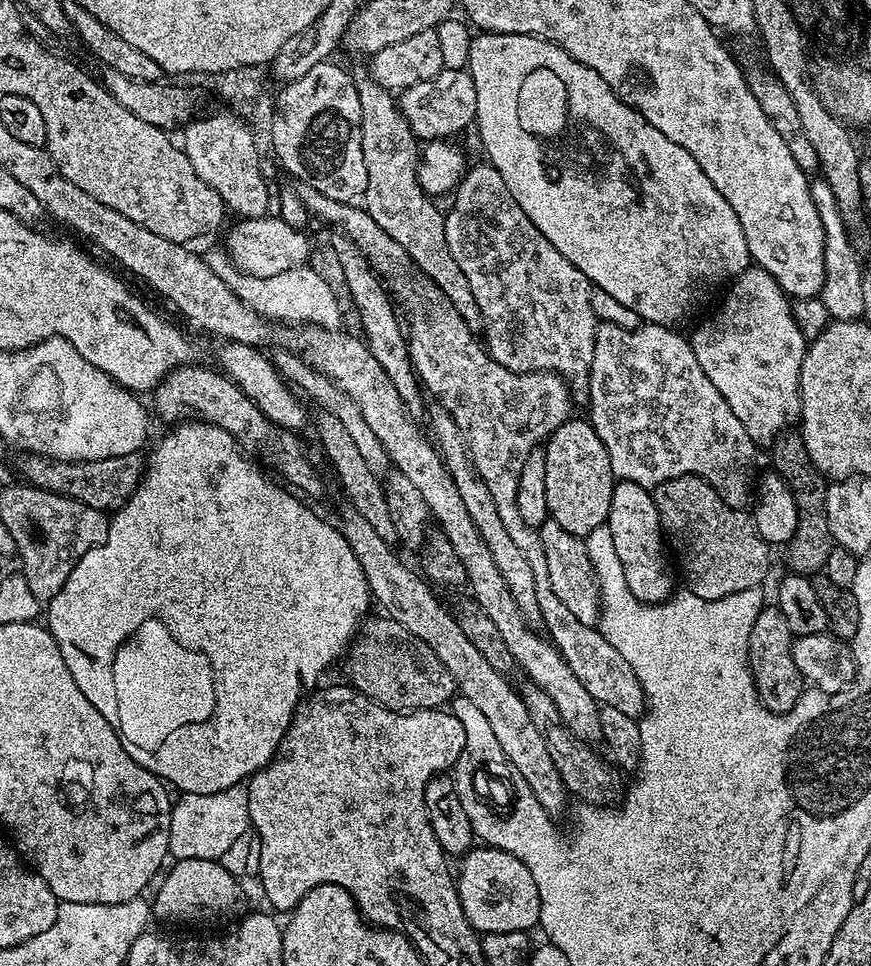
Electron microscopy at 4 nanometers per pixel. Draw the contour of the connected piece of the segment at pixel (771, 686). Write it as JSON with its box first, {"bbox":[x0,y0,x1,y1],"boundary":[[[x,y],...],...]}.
{"bbox":[746,606,806,712],"boundary":[[[778,606],[759,609],[758,618],[752,619],[752,630],[746,649],[746,663],[752,667],[752,677],[760,700],[772,712],[788,712],[800,701],[806,691],[804,673],[794,664],[792,653],[793,634],[786,614]]]}

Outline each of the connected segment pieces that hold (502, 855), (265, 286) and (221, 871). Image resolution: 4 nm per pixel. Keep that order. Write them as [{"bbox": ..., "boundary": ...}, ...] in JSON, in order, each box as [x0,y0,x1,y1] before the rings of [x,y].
[{"bbox":[458,846,540,933],"boundary":[[[476,846],[463,857],[460,872],[458,868],[458,887],[460,889],[460,901],[466,918],[476,929],[477,933],[490,932],[528,932],[535,929],[540,922],[540,899],[538,898],[538,886],[536,877],[526,868],[524,863],[514,854],[503,852],[501,848]]]},{"bbox":[206,251,340,328],"boundary":[[[227,251],[207,253],[206,259],[210,270],[214,270],[214,274],[218,274],[218,278],[222,278],[234,294],[238,294],[240,301],[269,322],[283,322],[288,326],[319,324],[321,328],[336,328],[339,325],[340,300],[335,290],[312,266],[282,270],[282,274],[274,274],[274,278],[254,278],[241,272],[228,257]]]},{"bbox":[150,860,244,924],"boundary":[[[189,860],[175,861],[163,873],[159,881],[160,889],[156,892],[156,901],[150,904],[153,917],[169,920],[172,924],[184,924],[187,920],[216,920],[219,916],[228,916],[240,908],[244,900],[244,892],[236,881],[236,876],[228,868],[223,868],[220,860]]]}]

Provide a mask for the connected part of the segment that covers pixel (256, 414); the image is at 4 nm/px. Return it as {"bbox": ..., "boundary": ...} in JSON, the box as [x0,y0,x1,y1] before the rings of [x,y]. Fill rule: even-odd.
{"bbox":[150,362,324,497],"boundary":[[[200,362],[184,364],[162,378],[150,399],[156,403],[156,412],[162,419],[172,420],[171,422],[203,420],[206,424],[218,426],[235,436],[245,453],[258,458],[265,469],[276,468],[275,475],[291,485],[297,493],[305,497],[323,494],[324,480],[320,477],[315,462],[308,457],[307,450],[300,445],[300,440],[296,437],[299,435],[270,422],[270,418],[266,418],[249,396],[223,372],[203,368]]]}

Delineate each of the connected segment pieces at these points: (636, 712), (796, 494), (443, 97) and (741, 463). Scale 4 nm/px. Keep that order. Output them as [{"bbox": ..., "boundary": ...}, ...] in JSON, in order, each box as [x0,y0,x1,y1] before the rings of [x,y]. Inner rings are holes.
[{"bbox":[296,183,646,718],"boundary":[[[297,183],[296,196],[304,203],[304,208],[312,216],[317,216],[320,220],[325,220],[328,224],[333,224],[333,229],[343,232],[357,243],[362,254],[367,258],[377,273],[394,291],[395,301],[399,307],[404,307],[404,312],[408,315],[408,324],[406,320],[406,337],[408,342],[409,358],[419,376],[421,385],[433,396],[439,407],[445,408],[458,424],[458,430],[462,430],[462,438],[468,447],[468,456],[472,460],[474,470],[486,484],[486,490],[490,490],[490,495],[494,497],[494,507],[498,509],[498,515],[502,518],[502,523],[506,525],[506,531],[510,534],[522,554],[526,554],[526,562],[530,562],[530,568],[534,570],[534,582],[538,590],[538,606],[540,607],[540,616],[544,626],[548,626],[547,633],[552,642],[564,656],[564,660],[574,670],[578,682],[586,686],[586,690],[593,696],[597,704],[601,706],[614,706],[614,710],[622,710],[622,714],[640,718],[646,712],[646,699],[644,687],[638,682],[630,662],[610,646],[610,642],[604,637],[599,627],[591,624],[583,624],[566,610],[558,594],[550,586],[548,579],[550,574],[546,570],[546,550],[542,550],[539,531],[526,523],[522,514],[518,512],[518,474],[522,474],[522,462],[526,462],[526,454],[530,450],[541,447],[552,435],[558,426],[562,426],[573,415],[572,404],[574,405],[574,396],[570,391],[570,385],[563,376],[558,376],[554,372],[545,372],[537,370],[535,372],[515,372],[506,366],[502,366],[488,355],[485,345],[478,339],[477,333],[469,328],[468,323],[454,310],[450,298],[440,288],[434,286],[434,282],[428,276],[423,276],[417,270],[406,250],[370,218],[370,214],[356,202],[346,200],[335,200],[326,198],[318,190],[314,190],[308,184]]]},{"bbox":[770,430,834,577],"boundary":[[[792,430],[777,436],[771,441],[770,448],[772,448],[771,467],[788,482],[794,502],[797,504],[797,530],[786,544],[788,564],[792,567],[789,569],[806,577],[823,573],[826,558],[830,558],[830,550],[834,547],[828,519],[824,513],[826,477],[816,469],[814,462],[810,462],[810,454],[806,454],[806,442],[802,442],[799,431]]]},{"bbox":[398,66,478,141],"boundary":[[[446,66],[434,79],[403,89],[399,93],[398,103],[417,141],[448,140],[456,138],[452,136],[458,135],[463,128],[473,127],[478,94],[474,94],[474,82],[469,72],[463,67]]]},{"bbox":[587,322,758,509],"boundary":[[[647,322],[641,323],[639,328],[623,328],[617,324],[601,323],[596,330],[592,372],[588,375],[587,403],[592,404],[592,416],[590,415],[592,429],[598,434],[598,438],[602,438],[602,442],[606,446],[606,454],[610,454],[612,474],[617,481],[629,480],[651,490],[670,478],[701,476],[732,508],[747,509],[753,503],[754,489],[758,484],[758,473],[756,474],[757,441],[752,440],[750,434],[746,434],[746,426],[742,426],[742,422],[738,422],[738,418],[734,418],[734,410],[730,410],[730,406],[726,406],[726,398],[722,398],[722,394],[718,394],[714,382],[710,382],[710,378],[706,378],[706,370],[702,370],[702,366],[698,366],[698,358],[694,358],[691,343],[685,337],[683,340],[676,330],[663,324]]]}]

